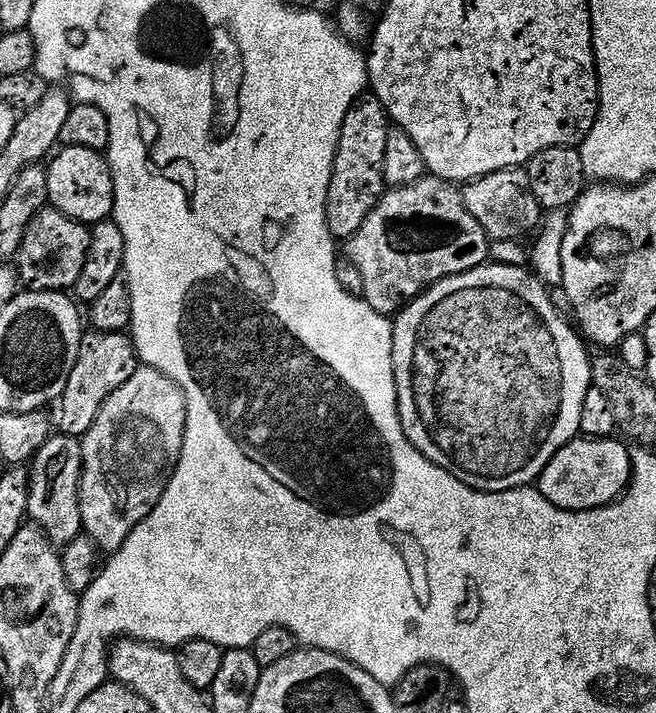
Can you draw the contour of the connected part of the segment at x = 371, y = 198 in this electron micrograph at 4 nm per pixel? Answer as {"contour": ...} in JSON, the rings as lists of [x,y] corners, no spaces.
{"contour":[[[368,94],[355,100],[342,122],[340,141],[336,151],[336,161],[332,167],[332,181],[328,191],[328,225],[333,237],[343,242],[347,236],[352,236],[368,220],[368,215],[376,212],[376,204],[384,197],[386,185],[384,183],[384,159],[386,158],[386,138],[390,121],[380,101]]]}

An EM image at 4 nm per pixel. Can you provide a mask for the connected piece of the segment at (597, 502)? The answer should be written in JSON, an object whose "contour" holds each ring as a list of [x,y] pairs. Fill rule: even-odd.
{"contour":[[[616,438],[571,440],[544,467],[538,481],[539,492],[554,506],[571,512],[592,511],[616,503],[632,481],[633,453],[624,444],[619,444]]]}

